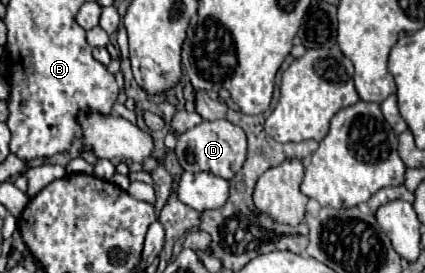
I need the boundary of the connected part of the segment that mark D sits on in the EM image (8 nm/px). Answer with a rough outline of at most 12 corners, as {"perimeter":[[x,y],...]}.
{"perimeter":[[228,120],[180,134],[186,172],[232,180],[246,160],[246,134]]}

